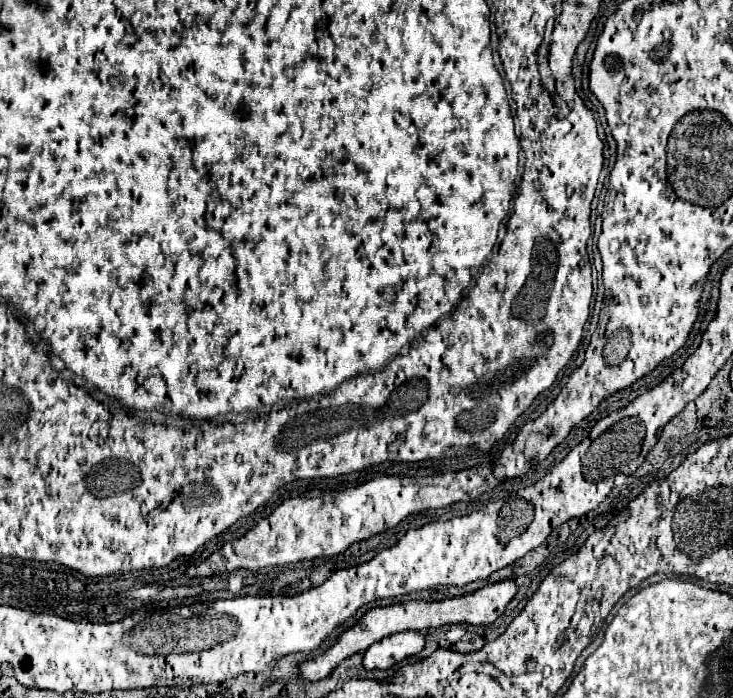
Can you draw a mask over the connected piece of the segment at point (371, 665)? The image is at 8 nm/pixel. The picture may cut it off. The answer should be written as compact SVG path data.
M405 631L393 637L385 637L377 643L373 643L365 655L363 655L363 667L367 671L373 669L389 669L391 665L399 663L401 659L415 655L423 649L425 639L421 633L415 631Z

